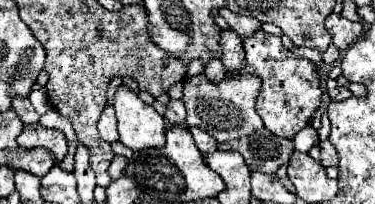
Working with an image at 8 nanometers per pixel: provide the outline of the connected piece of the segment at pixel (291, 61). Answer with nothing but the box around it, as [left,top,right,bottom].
[242,31,322,139]

